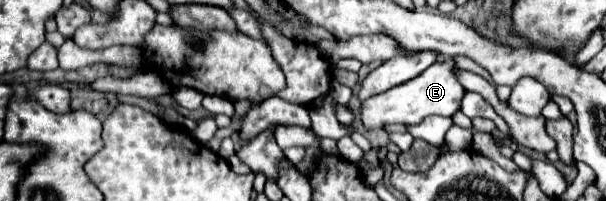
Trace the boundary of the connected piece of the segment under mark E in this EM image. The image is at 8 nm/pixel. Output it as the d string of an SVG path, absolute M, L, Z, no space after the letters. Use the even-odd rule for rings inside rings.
M447 60L443 64L435 62L431 64L423 74L417 78L399 84L383 94L377 94L373 98L367 98L361 102L361 122L367 130L381 130L387 124L405 124L413 126L419 124L425 116L439 114L439 116L453 116L461 108L461 98L465 94L465 88L457 82L453 74L453 60Z

